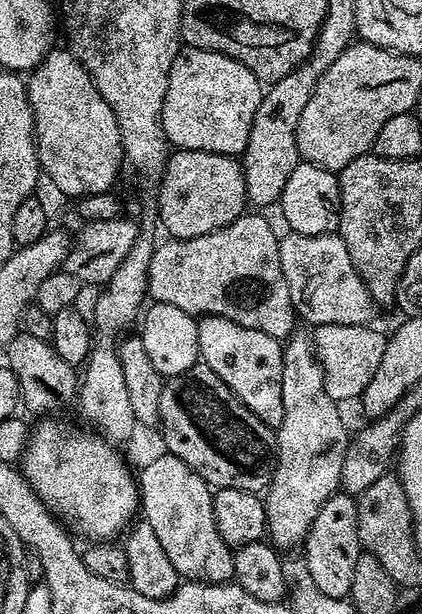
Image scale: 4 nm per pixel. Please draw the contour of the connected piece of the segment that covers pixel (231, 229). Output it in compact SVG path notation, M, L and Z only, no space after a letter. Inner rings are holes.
M244 213L213 233L160 242L149 263L147 295L154 302L177 305L196 317L220 315L286 340L296 330L297 312L282 275L280 236L263 215Z

